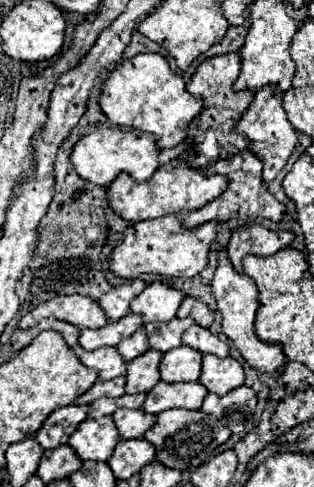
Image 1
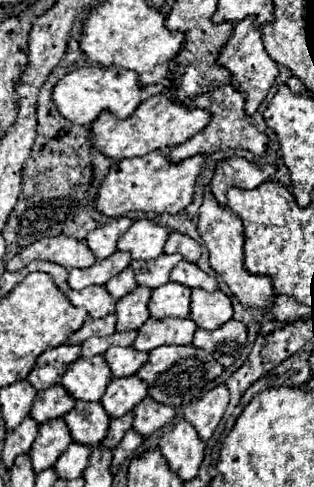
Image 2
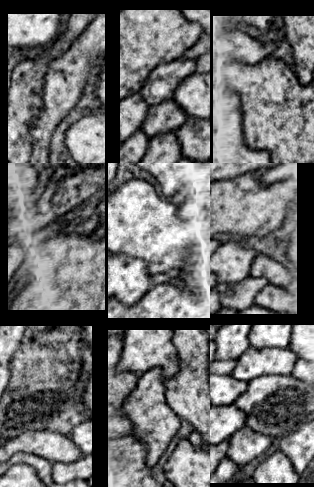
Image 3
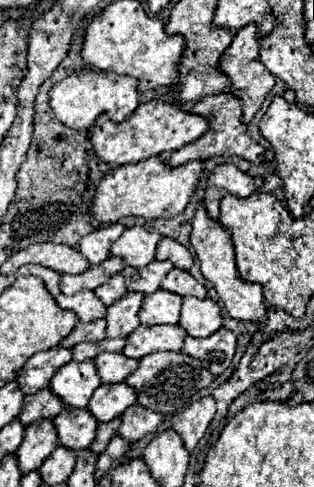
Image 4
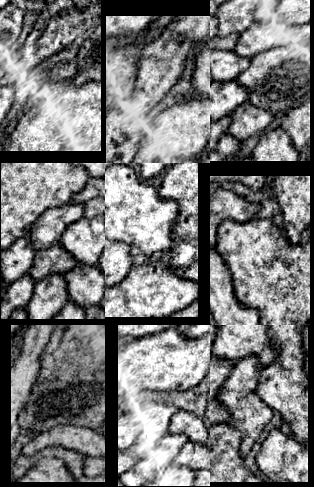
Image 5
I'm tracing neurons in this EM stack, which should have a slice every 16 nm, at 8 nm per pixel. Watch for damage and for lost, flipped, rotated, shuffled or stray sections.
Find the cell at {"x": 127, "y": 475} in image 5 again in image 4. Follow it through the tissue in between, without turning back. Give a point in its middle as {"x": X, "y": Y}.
{"x": 111, "y": 292}

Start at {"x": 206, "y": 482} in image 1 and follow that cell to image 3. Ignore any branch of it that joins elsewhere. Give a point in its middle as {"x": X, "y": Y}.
{"x": 301, "y": 447}

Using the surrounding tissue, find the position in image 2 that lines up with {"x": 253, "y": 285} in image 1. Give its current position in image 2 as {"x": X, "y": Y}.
{"x": 239, "y": 219}

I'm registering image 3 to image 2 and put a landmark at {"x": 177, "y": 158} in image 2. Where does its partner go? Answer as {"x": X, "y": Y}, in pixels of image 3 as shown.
{"x": 267, "y": 182}

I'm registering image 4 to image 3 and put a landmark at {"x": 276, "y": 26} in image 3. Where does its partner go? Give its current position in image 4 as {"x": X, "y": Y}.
{"x": 267, "y": 161}

